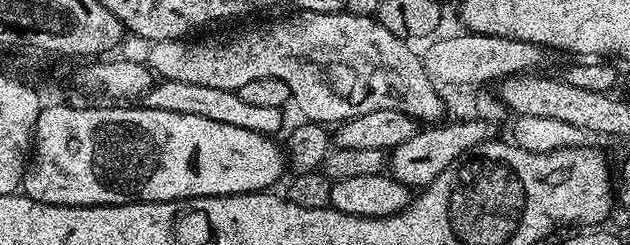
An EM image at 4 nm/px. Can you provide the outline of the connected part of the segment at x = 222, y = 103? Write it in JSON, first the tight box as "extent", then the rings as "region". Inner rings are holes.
{"extent":[142,79,284,136],"region":[[[161,79],[147,91],[142,99],[143,105],[150,110],[182,112],[184,115],[205,116],[222,124],[246,128],[247,131],[274,136],[284,124],[283,107],[257,107],[242,100],[237,91],[209,88],[200,84],[188,84],[185,81]]]}

